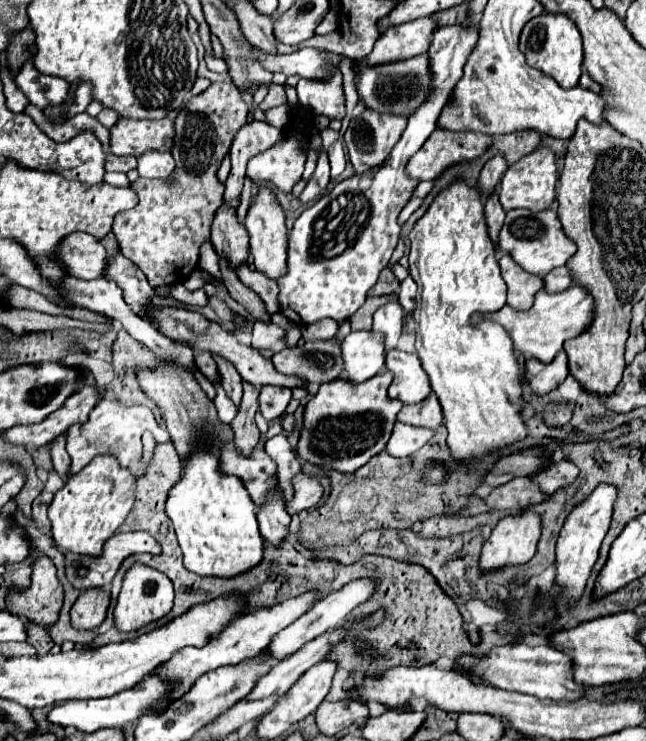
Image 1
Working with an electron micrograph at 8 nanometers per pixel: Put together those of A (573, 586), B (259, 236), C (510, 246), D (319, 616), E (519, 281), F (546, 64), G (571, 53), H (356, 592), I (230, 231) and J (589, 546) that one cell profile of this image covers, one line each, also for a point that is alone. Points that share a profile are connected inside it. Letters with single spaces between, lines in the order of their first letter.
A J
B
C
D H
E
F G
I

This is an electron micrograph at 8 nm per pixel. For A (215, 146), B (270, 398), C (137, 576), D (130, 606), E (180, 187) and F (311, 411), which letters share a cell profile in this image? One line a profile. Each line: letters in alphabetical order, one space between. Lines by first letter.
A E
B
C D
F

